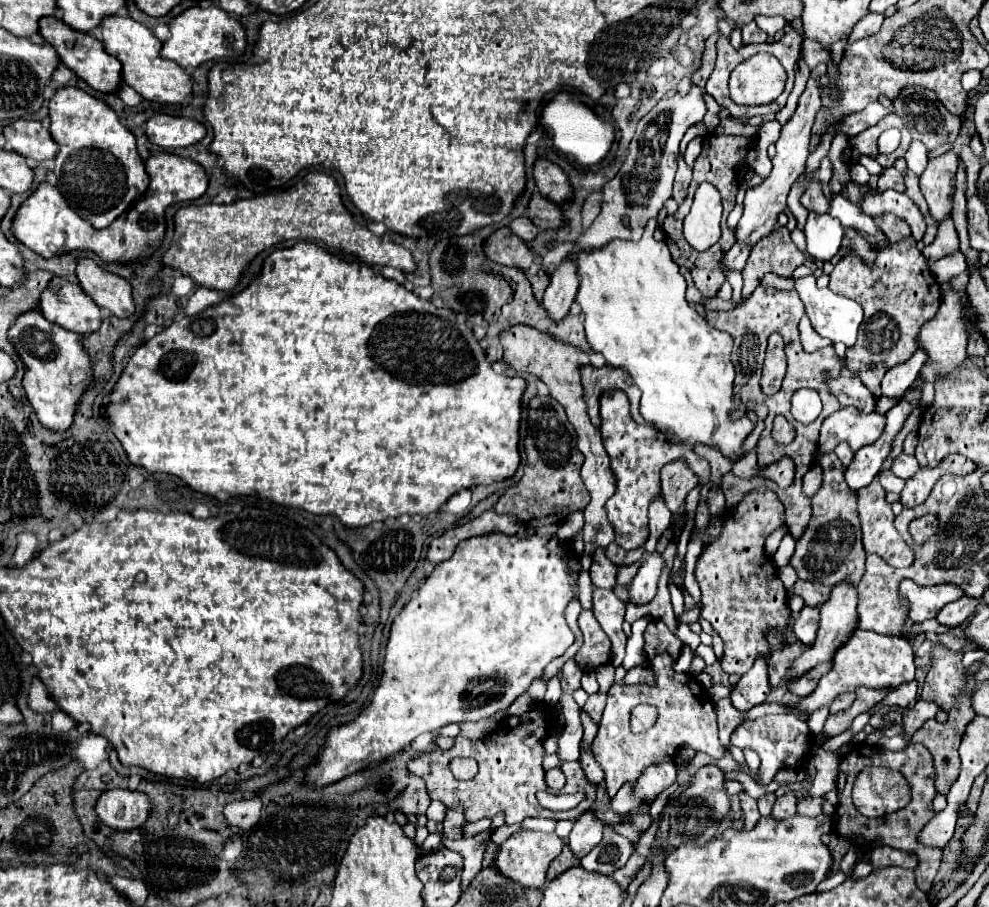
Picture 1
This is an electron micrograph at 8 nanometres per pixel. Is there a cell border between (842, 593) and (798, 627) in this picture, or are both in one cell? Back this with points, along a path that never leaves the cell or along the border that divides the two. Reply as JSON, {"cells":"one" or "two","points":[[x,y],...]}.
{"cells":"two","points":[[808,645],[813,644],[815,638],[817,637],[817,630],[820,620],[819,607]]}

